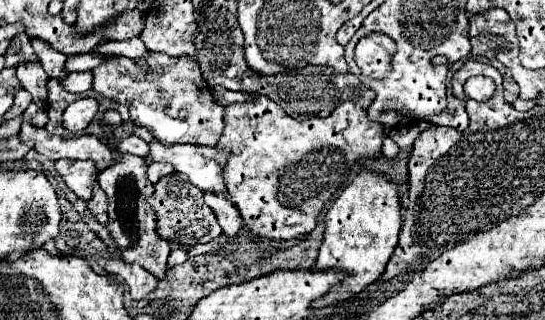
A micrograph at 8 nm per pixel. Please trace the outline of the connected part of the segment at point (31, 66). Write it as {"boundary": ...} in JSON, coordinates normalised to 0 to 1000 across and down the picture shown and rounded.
{"boundary":[[[44,197],[37,209],[29,209],[33,247],[40,253],[40,272],[59,297],[59,322],[66,322],[70,334],[77,334],[84,322],[84,259],[88,241],[77,216],[73,197]]]}

